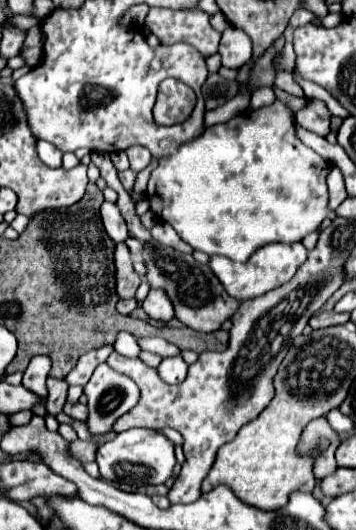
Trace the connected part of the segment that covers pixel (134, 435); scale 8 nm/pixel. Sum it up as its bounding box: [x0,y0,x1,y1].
[97,428,175,486]

